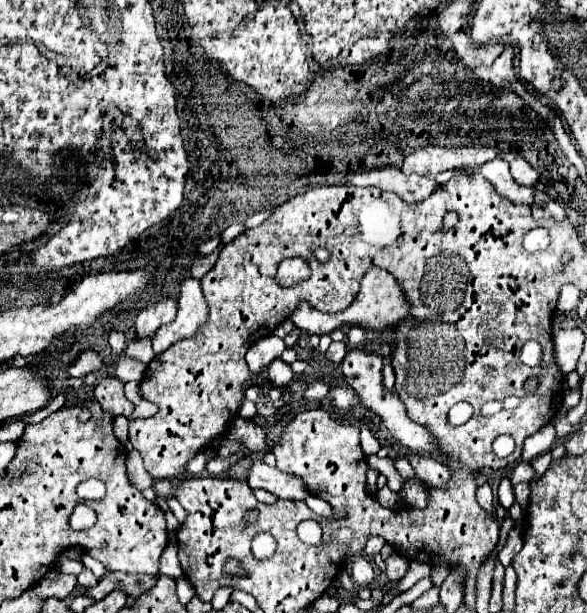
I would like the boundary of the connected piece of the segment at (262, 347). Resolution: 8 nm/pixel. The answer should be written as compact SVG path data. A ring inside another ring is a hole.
M267 335L261 337L249 351L247 351L247 367L251 371L251 375L259 375L259 371L269 365L273 359L281 357L281 353L285 351L285 343L283 339L275 337L275 335Z

